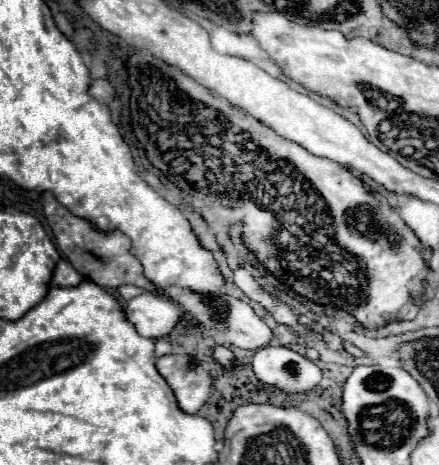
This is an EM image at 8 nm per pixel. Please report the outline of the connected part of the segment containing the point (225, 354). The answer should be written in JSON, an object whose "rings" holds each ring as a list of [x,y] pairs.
{"rings":[[[216,346],[216,348],[214,348],[214,358],[216,358],[226,370],[230,370],[230,368],[234,366],[234,356],[232,356],[232,352],[230,352],[228,348],[224,348],[224,346]]]}

